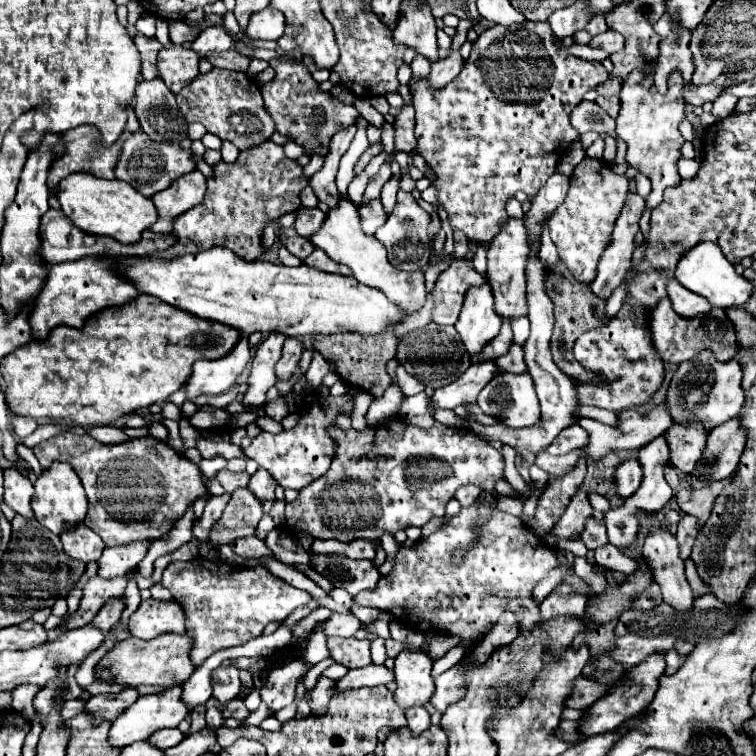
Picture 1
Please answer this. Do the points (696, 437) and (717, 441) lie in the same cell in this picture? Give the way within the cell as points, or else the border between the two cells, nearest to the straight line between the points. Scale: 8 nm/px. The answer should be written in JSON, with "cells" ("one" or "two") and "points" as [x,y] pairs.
{"cells":"two","points":[[689,477],[695,472],[696,464],[699,463],[700,458],[703,456],[708,437],[707,431]]}

